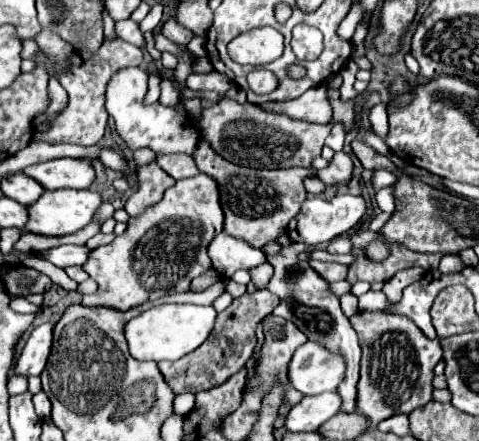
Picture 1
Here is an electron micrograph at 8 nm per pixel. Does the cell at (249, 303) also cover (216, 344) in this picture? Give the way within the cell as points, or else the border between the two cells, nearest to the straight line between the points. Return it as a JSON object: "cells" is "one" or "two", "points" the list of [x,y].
{"cells":"one","points":[[216,343]]}

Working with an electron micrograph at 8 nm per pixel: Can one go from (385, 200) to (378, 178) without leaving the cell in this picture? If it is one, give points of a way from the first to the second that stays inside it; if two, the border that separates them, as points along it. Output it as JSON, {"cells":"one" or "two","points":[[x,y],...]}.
{"cells":"two","points":[[373,193],[378,192],[381,189],[385,189],[386,187],[389,187],[393,184]]}

